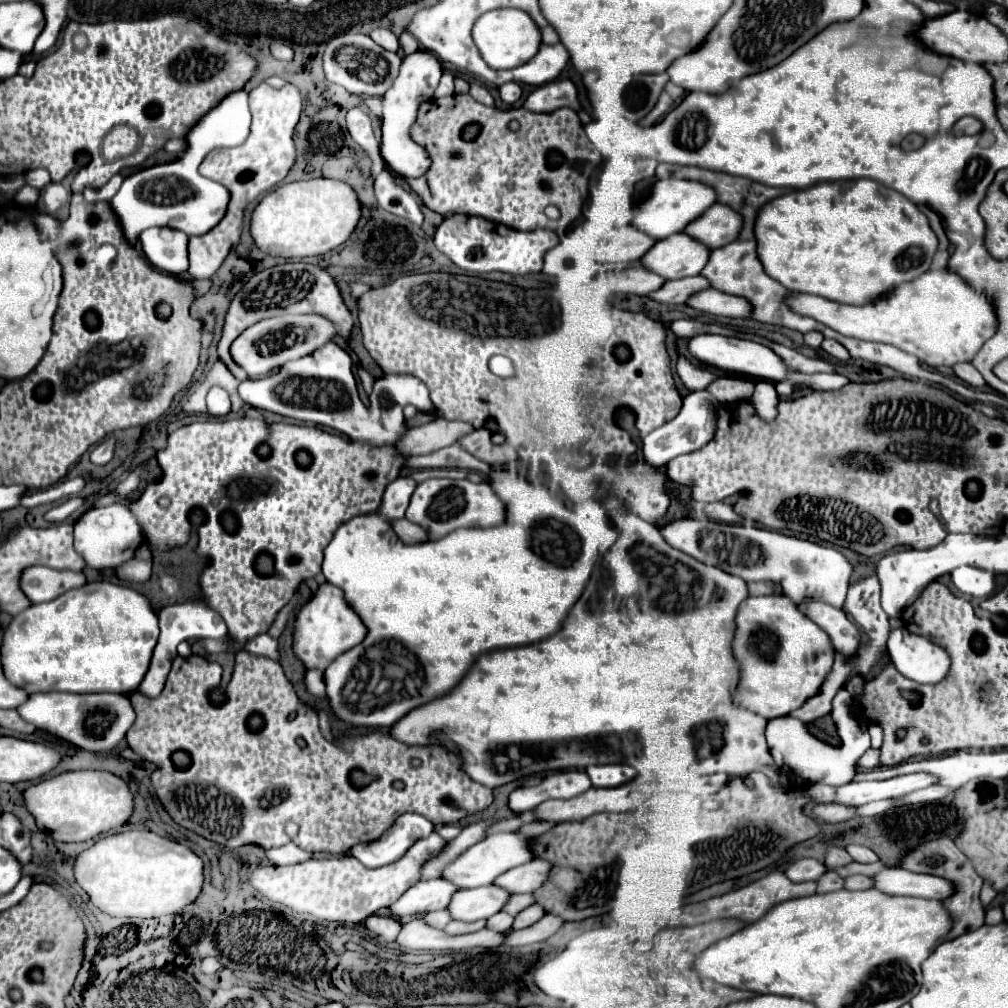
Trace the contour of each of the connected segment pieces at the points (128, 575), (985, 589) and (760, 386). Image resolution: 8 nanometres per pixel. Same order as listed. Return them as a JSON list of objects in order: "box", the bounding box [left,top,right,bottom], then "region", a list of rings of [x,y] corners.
[{"box":[116,559,152,583],"region":[[[130,559],[128,563],[122,563],[116,571],[116,577],[128,583],[146,583],[150,579],[152,573],[152,563],[150,561],[142,561],[142,559]]]},{"box":[952,567,994,597],"region":[[[958,567],[952,571],[952,583],[962,595],[986,597],[994,589],[994,575],[976,567]]]},{"box":[748,381,778,421],"region":[[[758,381],[754,395],[748,399],[758,411],[758,415],[764,421],[772,421],[776,417],[776,403],[778,403],[778,393],[774,389],[774,383],[770,381]]]}]

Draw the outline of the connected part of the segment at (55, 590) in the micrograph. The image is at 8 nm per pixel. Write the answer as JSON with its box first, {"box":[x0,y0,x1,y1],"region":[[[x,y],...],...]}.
{"box":[20,565,86,603],"region":[[[42,565],[28,567],[20,575],[20,589],[32,603],[52,601],[64,591],[70,591],[84,583],[86,583],[84,573],[58,571],[58,569],[48,569]]]}

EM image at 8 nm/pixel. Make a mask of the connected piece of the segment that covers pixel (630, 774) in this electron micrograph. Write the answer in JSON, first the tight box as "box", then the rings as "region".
{"box":[586,765,638,787],"region":[[[592,765],[586,769],[592,785],[618,787],[620,783],[632,781],[638,773],[628,765]]]}

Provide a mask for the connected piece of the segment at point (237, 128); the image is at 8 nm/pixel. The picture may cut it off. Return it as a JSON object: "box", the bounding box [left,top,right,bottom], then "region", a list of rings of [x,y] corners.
{"box":[110,89,250,245],"region":[[[240,89],[232,95],[226,95],[222,103],[212,107],[207,114],[192,127],[186,139],[184,153],[162,165],[154,165],[142,171],[128,175],[120,191],[110,199],[110,207],[118,217],[120,229],[130,245],[138,243],[138,237],[148,227],[172,227],[184,231],[186,235],[204,235],[208,233],[226,213],[228,191],[216,181],[210,181],[198,173],[202,159],[216,147],[240,145],[250,133],[250,109],[248,109],[248,91]]]}

